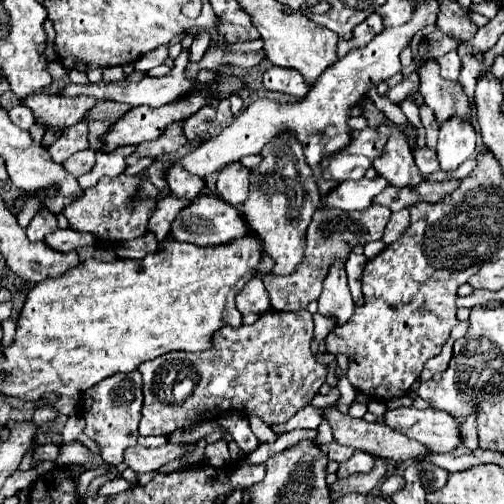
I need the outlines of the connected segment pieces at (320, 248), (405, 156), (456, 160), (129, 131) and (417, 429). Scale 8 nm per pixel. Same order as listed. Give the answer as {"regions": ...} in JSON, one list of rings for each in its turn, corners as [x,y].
{"regions":[[[[371,205],[371,209],[363,209],[363,211],[319,207],[313,213],[311,225],[307,227],[303,265],[299,265],[299,269],[295,269],[295,273],[289,273],[287,277],[267,275],[267,279],[263,279],[271,299],[271,307],[275,311],[297,311],[297,309],[305,309],[311,301],[319,299],[319,293],[323,291],[323,277],[327,277],[327,269],[331,269],[335,261],[345,263],[349,259],[349,253],[353,251],[353,245],[365,245],[369,241],[381,239],[389,215],[391,211],[381,205]]],[[[393,129],[387,139],[387,149],[375,159],[375,169],[381,177],[385,177],[393,187],[419,185],[423,181],[419,169],[415,167],[413,153],[407,147],[407,141],[401,131]]],[[[451,117],[447,125],[439,125],[437,155],[443,171],[457,169],[475,153],[475,147],[475,129],[469,121],[459,121],[459,117]]],[[[191,93],[185,101],[163,105],[157,109],[151,107],[131,107],[103,137],[103,149],[115,149],[119,145],[139,145],[143,141],[153,141],[163,133],[163,129],[169,123],[183,121],[201,107],[209,105],[211,99],[209,95],[203,93]]],[[[397,407],[387,409],[383,423],[391,429],[425,443],[431,451],[445,453],[459,445],[459,423],[449,413],[439,409],[415,409],[415,407]]]]}

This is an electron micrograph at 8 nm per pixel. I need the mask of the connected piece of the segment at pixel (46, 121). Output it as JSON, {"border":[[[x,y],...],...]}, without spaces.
{"border":[[[33,93],[23,101],[33,115],[35,121],[45,125],[45,127],[71,127],[79,121],[83,121],[85,113],[89,113],[99,101],[107,99],[95,99],[87,95],[77,95],[77,97],[63,97],[63,95],[47,95],[47,93]]]}

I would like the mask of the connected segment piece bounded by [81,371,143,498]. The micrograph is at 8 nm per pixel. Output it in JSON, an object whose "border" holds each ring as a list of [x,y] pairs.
{"border":[[[115,373],[99,385],[93,385],[83,393],[83,403],[81,403],[81,415],[85,417],[85,435],[91,437],[93,441],[99,443],[101,447],[101,457],[105,463],[109,463],[111,468],[102,476],[94,478],[86,492],[87,497],[96,498],[97,490],[106,482],[116,478],[117,465],[123,461],[123,451],[131,445],[137,443],[139,431],[139,419],[141,419],[141,405],[143,405],[143,389],[141,389],[141,373]]]}

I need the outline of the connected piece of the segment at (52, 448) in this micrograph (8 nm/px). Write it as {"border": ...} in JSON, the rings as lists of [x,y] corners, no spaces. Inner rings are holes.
{"border":[[[39,445],[33,449],[33,467],[37,467],[43,461],[55,461],[59,453],[57,445]]]}

